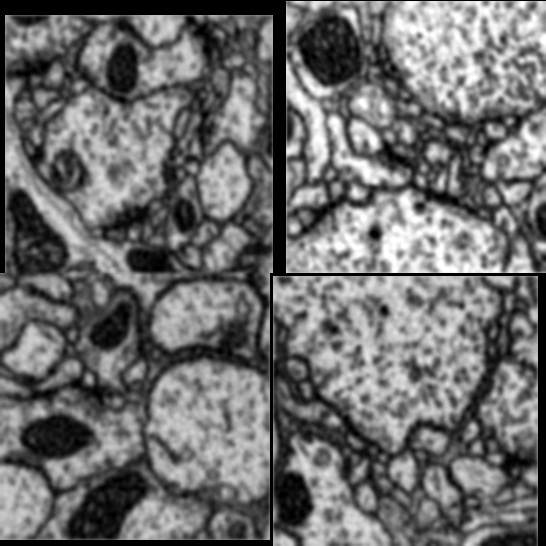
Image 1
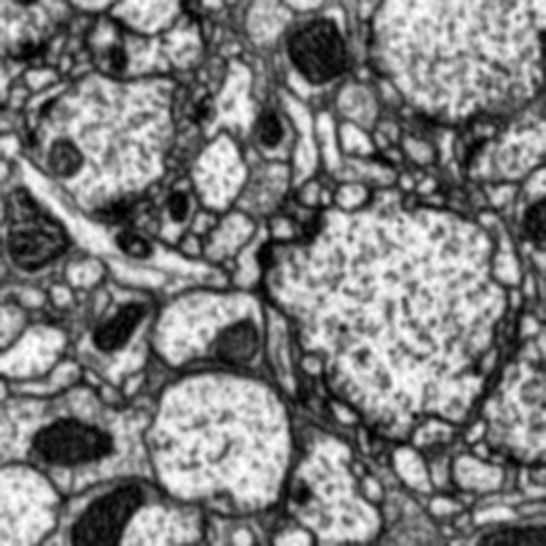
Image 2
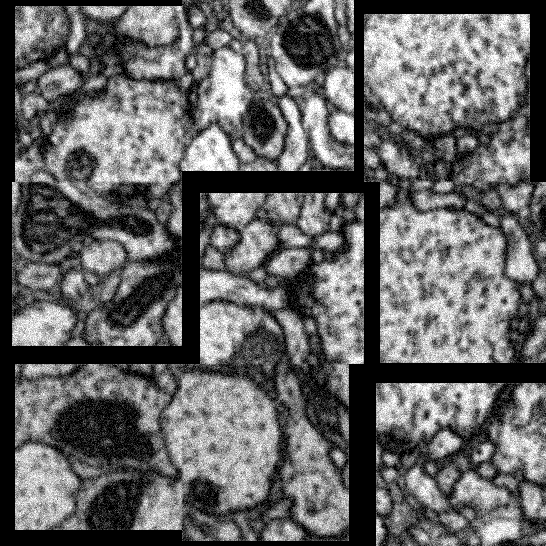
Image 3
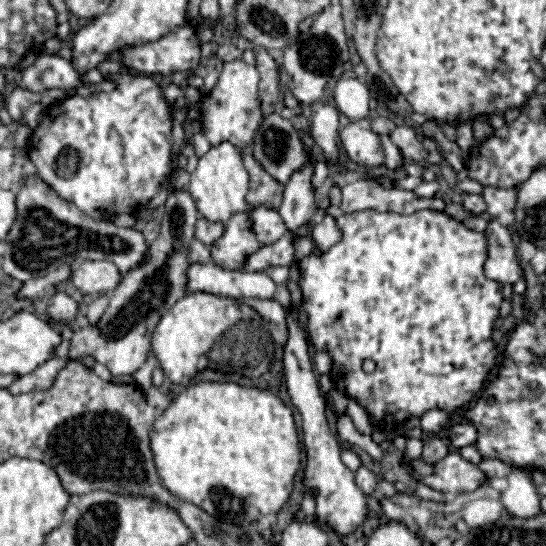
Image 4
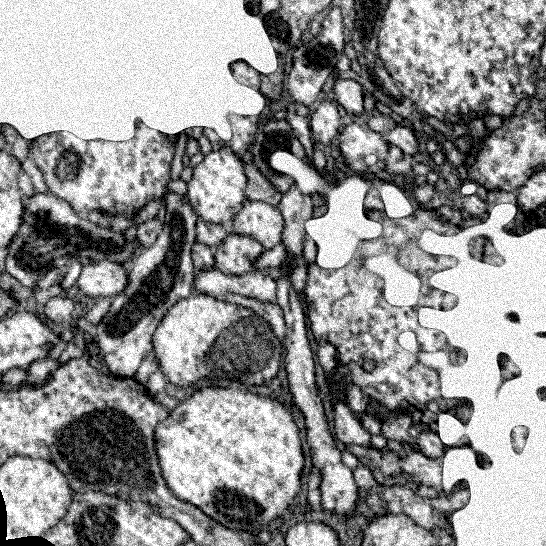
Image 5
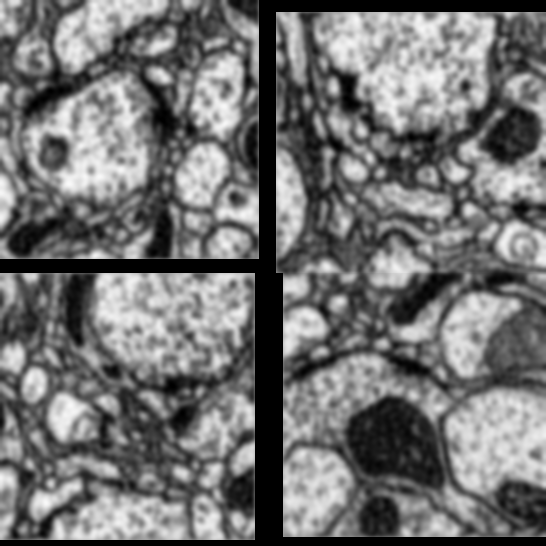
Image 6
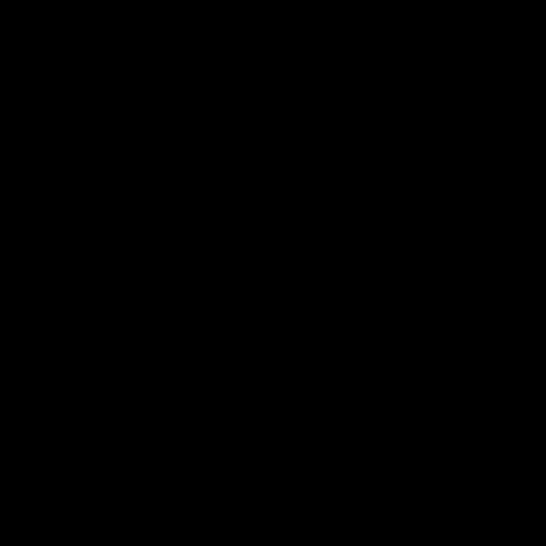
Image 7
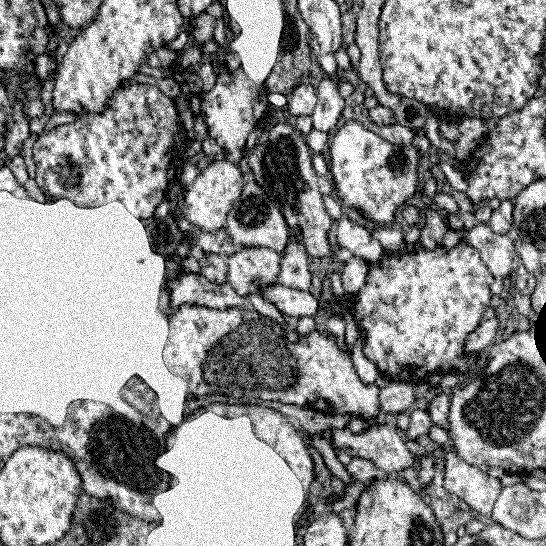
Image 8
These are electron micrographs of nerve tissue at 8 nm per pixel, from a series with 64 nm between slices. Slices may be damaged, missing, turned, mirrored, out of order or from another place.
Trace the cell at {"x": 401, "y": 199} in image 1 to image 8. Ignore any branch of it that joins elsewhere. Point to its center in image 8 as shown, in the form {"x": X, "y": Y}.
{"x": 417, "y": 311}

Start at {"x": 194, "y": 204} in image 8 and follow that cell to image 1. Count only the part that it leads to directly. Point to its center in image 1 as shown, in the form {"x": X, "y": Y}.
{"x": 224, "y": 183}

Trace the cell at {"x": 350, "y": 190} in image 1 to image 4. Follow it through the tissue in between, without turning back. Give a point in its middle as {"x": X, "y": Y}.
{"x": 368, "y": 195}

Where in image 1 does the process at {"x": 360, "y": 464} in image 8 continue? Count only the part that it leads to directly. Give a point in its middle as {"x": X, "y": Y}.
{"x": 365, "y": 496}

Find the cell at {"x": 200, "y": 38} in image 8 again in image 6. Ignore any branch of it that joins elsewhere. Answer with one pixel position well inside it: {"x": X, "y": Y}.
{"x": 190, "y": 1}

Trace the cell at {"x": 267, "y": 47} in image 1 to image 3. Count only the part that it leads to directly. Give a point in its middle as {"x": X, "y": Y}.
{"x": 256, "y": 5}

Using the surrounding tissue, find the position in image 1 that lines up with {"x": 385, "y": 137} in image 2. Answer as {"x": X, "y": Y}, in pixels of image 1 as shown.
{"x": 398, "y": 137}

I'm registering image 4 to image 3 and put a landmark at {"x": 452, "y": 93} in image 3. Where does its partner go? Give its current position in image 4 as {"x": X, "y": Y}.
{"x": 469, "y": 80}

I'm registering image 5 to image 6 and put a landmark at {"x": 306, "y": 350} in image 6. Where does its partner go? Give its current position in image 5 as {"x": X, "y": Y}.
{"x": 23, "y": 359}

